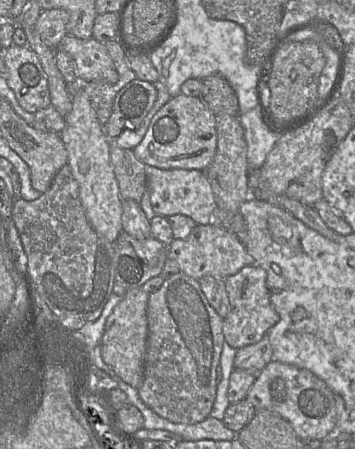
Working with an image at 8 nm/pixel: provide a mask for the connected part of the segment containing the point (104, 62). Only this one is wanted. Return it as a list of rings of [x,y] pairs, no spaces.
[[[67,34],[55,49],[63,50],[73,57],[79,82],[115,83],[118,80],[118,73],[105,44],[93,37],[80,39]]]

